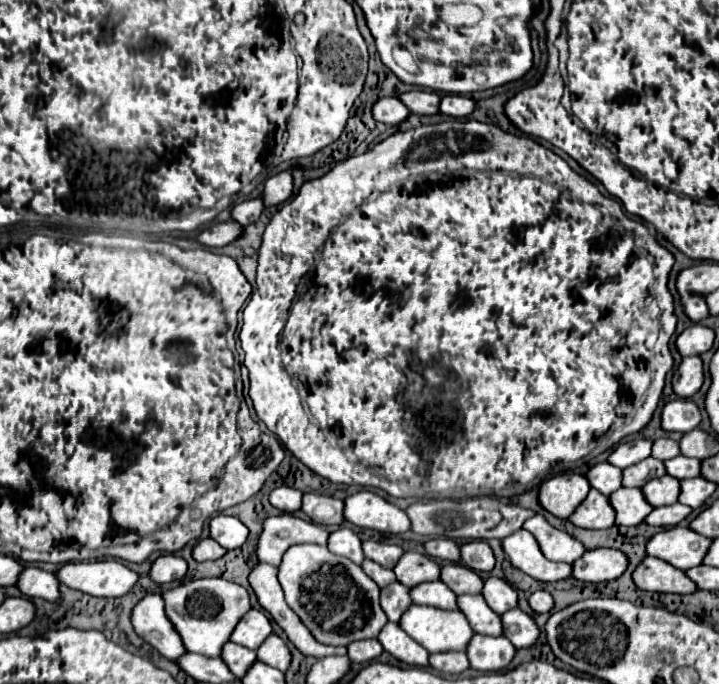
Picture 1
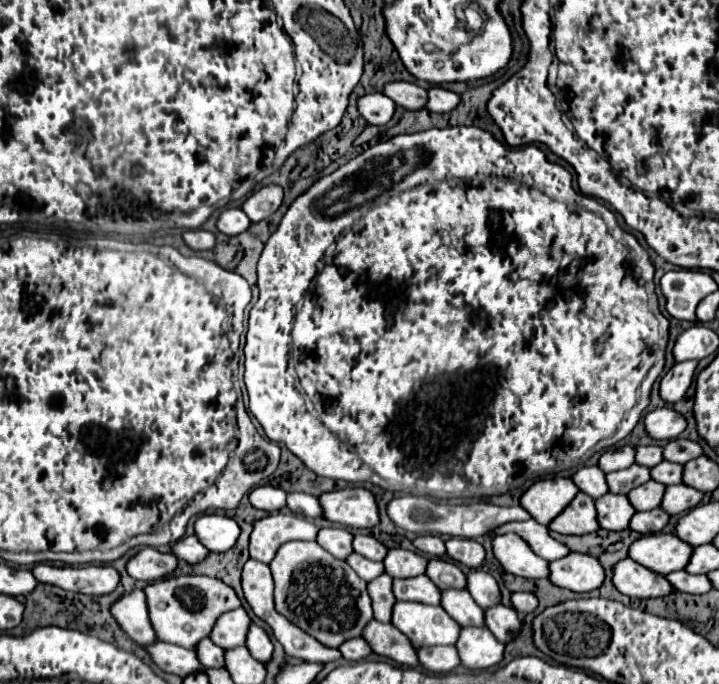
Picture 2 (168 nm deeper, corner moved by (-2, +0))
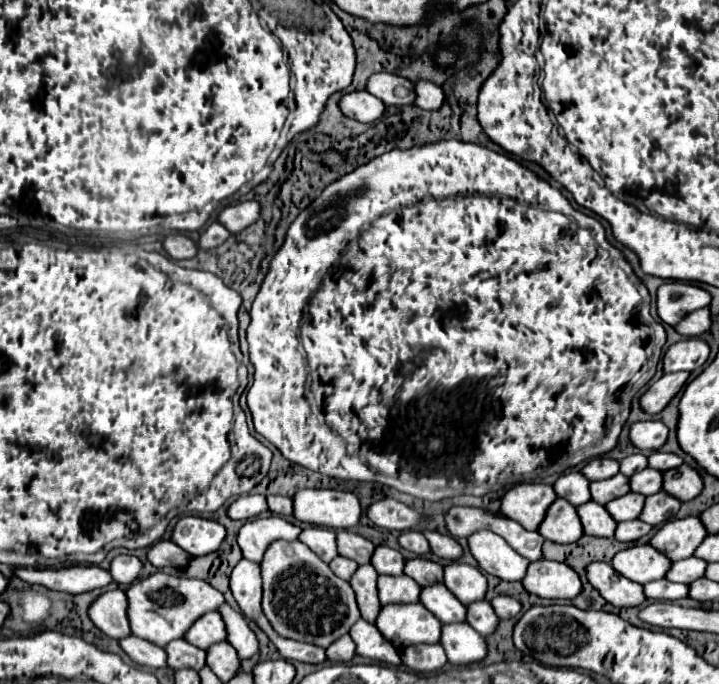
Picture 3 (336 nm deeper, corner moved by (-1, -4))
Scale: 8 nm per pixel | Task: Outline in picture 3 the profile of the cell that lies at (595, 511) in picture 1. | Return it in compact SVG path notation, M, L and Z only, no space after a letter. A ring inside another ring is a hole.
M563 498L555 500L547 510L545 520L539 526L539 534L545 540L559 542L559 544L571 544L579 540L583 536L583 526L579 522L577 508Z

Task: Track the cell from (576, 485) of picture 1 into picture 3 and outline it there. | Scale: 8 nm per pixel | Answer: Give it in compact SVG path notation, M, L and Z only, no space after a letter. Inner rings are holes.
M517 484L501 500L501 512L521 522L525 530L539 530L539 522L543 522L543 514L547 514L547 506L555 502L557 494L553 486L547 484Z

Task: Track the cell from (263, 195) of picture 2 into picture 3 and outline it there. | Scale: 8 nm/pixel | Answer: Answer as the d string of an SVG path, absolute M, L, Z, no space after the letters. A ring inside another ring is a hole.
M247 200L247 202L239 202L239 204L231 204L223 208L217 220L227 230L231 230L231 234L237 234L239 230L245 230L247 226L251 226L255 218L259 218L259 202Z

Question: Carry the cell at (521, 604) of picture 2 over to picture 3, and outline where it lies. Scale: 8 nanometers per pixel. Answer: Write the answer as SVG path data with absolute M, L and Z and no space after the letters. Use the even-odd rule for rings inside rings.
M497 596L491 600L491 604L493 604L493 608L501 620L515 618L521 612L521 602L511 598L511 596Z

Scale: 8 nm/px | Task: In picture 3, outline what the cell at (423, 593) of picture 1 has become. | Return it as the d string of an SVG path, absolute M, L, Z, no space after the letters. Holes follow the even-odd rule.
M379 576L377 580L381 604L411 604L419 602L421 586L403 576Z

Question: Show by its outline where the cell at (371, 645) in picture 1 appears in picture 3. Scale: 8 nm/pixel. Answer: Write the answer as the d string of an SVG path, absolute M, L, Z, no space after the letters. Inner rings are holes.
M343 636L327 648L327 658L331 662L351 662L355 654L355 642L351 640L351 636Z

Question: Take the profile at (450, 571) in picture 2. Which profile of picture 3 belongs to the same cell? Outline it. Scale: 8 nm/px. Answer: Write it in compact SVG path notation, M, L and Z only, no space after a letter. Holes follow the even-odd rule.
M427 558L407 560L405 574L411 576L415 582L419 582L419 586L431 586L443 582L443 566Z

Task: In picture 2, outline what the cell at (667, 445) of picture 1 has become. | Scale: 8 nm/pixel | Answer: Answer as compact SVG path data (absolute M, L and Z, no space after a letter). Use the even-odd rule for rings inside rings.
M640 446L640 448L636 448L636 464L652 468L658 462L662 462L662 448L660 446Z

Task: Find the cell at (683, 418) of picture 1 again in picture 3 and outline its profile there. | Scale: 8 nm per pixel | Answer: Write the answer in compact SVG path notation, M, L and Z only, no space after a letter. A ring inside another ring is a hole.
M647 420L647 422L635 422L631 426L631 442L639 450L659 450L669 436L669 428L659 420Z

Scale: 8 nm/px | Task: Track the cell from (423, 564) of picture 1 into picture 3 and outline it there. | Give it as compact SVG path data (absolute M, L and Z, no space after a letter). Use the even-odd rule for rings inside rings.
M377 546L375 554L371 558L371 564L379 574L389 574L389 576L401 576L405 558L399 550L393 550L389 546Z

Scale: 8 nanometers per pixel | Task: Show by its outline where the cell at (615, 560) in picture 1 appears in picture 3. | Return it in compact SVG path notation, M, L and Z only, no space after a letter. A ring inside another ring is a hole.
M551 560L531 562L527 576L523 578L523 586L531 594L553 600L571 600L583 590L581 578L575 574L575 570L571 570L571 566Z

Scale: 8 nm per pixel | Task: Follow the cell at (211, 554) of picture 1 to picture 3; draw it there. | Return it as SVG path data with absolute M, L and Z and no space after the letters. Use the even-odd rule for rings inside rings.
M161 540L155 546L151 546L147 558L157 568L165 568L165 566L181 568L181 566L187 566L187 562L191 560L191 554L187 554L181 546L175 546L175 542Z

